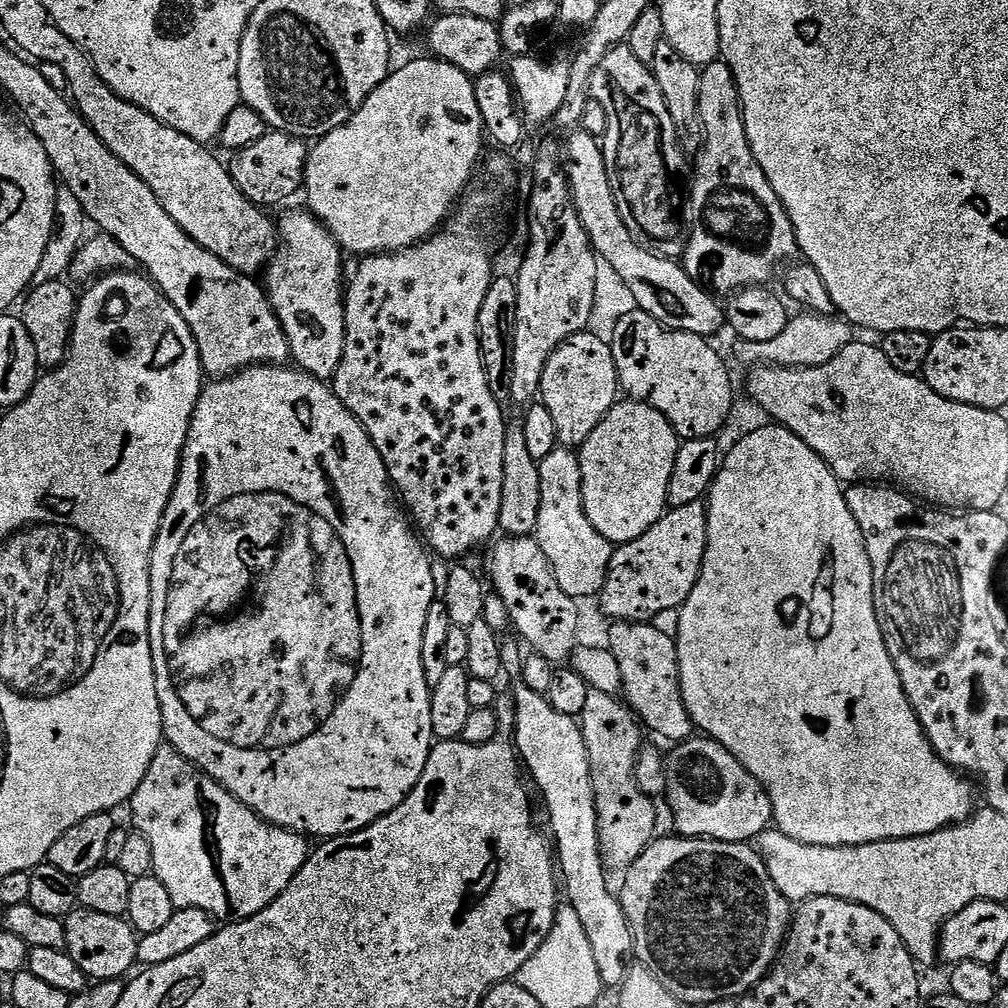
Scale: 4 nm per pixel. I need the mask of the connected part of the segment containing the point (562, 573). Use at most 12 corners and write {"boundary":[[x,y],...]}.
{"boundary":[[573,449],[539,461],[534,539],[573,600],[599,597],[614,545],[586,518]]}

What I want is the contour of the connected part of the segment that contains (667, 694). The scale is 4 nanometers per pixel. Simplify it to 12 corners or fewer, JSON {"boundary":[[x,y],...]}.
{"boundary":[[611,625],[608,650],[641,725],[692,739],[675,639]]}

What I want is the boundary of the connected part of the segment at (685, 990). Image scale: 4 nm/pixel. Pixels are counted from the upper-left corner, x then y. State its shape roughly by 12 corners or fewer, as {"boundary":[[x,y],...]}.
{"boundary":[[653,839],[618,888],[681,1005],[776,963],[790,902],[751,843]]}

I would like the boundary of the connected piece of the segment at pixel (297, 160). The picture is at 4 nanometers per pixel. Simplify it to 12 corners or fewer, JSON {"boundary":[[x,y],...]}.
{"boundary":[[265,131],[230,160],[250,202],[280,204],[304,186],[309,145]]}

